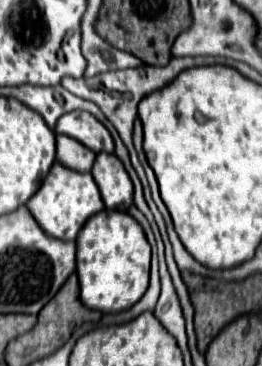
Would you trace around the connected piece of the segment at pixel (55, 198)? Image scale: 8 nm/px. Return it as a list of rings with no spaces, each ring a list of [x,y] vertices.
[[[54,164],[44,178],[40,190],[32,200],[28,200],[26,208],[34,216],[34,220],[40,224],[40,228],[58,240],[76,240],[78,232],[86,224],[88,218],[104,210],[104,202],[100,196],[100,190],[96,188],[96,182],[90,174],[80,172],[68,172],[68,168],[60,168],[60,164]]]

